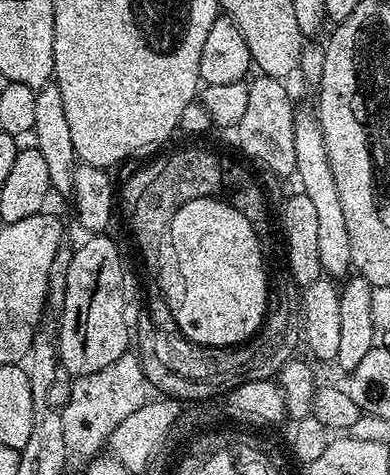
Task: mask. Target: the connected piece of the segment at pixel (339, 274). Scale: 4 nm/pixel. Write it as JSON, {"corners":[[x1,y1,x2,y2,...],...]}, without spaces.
{"corners":[[298,110,295,114,295,157,296,178,301,178,303,193,311,197,319,224,319,261,322,272,334,280,341,281,350,274,353,267,351,237,347,237,347,220,343,217,343,205,339,202,339,189,335,189,335,177,325,148,321,122,312,110]]}

